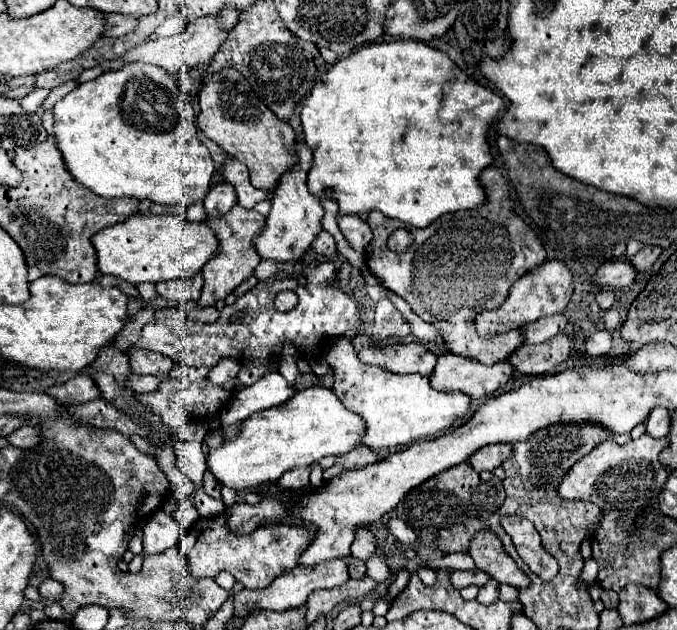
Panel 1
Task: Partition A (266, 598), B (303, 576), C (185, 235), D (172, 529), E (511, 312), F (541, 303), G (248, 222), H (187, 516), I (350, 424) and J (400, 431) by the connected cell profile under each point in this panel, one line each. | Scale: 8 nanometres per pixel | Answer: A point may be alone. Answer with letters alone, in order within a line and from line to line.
A B
C
D
E F
G
H
I
J

